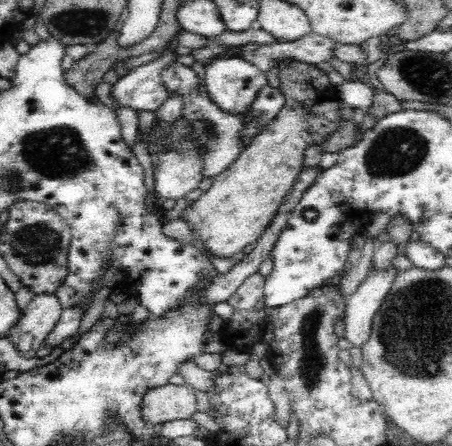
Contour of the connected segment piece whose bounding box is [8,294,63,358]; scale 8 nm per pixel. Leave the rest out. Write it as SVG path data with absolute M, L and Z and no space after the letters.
M55 294L34 295L8 336L20 356L36 357L38 348L44 344L44 338L58 322L62 309Z

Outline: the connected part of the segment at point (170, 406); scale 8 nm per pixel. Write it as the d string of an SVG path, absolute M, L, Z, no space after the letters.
M168 383L144 393L141 417L146 422L160 426L165 422L191 418L198 411L196 404L196 396L188 384Z

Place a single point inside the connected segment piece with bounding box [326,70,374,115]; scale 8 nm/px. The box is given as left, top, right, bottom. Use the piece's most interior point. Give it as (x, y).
(356, 93)

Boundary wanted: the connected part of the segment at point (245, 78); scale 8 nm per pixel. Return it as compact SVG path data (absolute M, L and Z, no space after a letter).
M218 56L205 66L205 82L208 97L223 112L244 114L258 96L258 92L266 86L266 75L250 61L238 56Z

